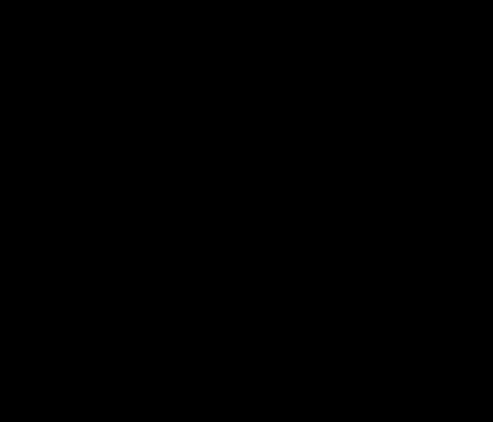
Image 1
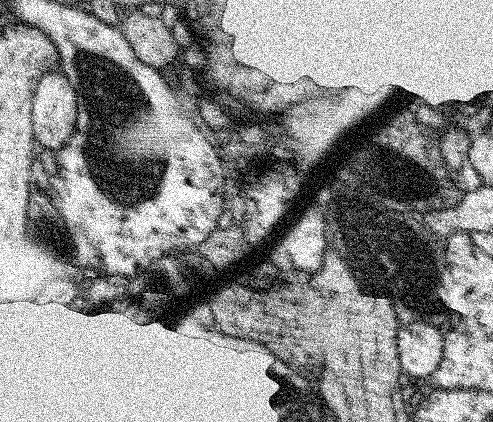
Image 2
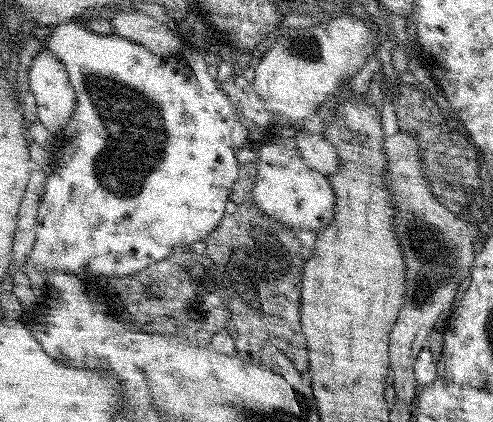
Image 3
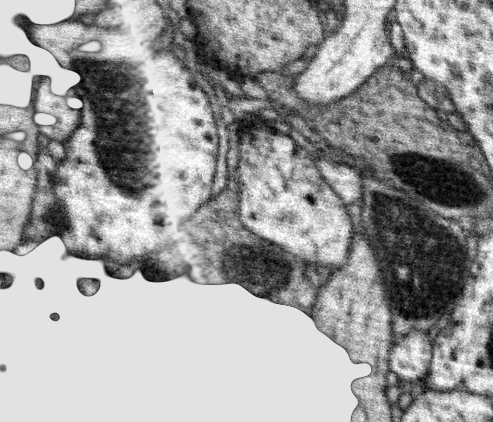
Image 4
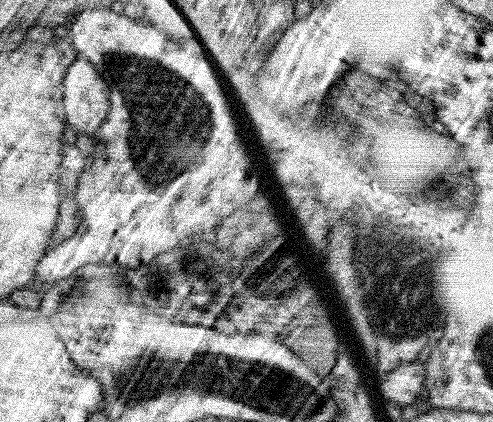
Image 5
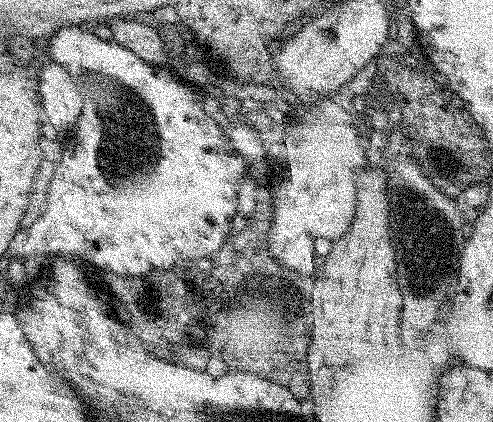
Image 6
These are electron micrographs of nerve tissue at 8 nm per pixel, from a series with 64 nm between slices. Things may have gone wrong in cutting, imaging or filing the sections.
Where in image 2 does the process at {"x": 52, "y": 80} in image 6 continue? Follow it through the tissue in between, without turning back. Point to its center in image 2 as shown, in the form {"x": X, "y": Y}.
{"x": 57, "y": 108}

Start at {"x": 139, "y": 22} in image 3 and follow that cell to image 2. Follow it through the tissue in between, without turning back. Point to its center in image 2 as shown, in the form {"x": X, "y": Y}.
{"x": 151, "y": 40}

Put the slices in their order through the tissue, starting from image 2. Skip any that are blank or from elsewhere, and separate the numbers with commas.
2, 4, 5, 6, 3

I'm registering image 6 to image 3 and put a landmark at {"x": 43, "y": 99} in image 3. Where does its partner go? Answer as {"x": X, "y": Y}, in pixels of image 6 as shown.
{"x": 51, "y": 97}

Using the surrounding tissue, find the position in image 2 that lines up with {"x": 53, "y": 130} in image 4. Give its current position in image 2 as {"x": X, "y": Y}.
{"x": 45, "y": 128}

